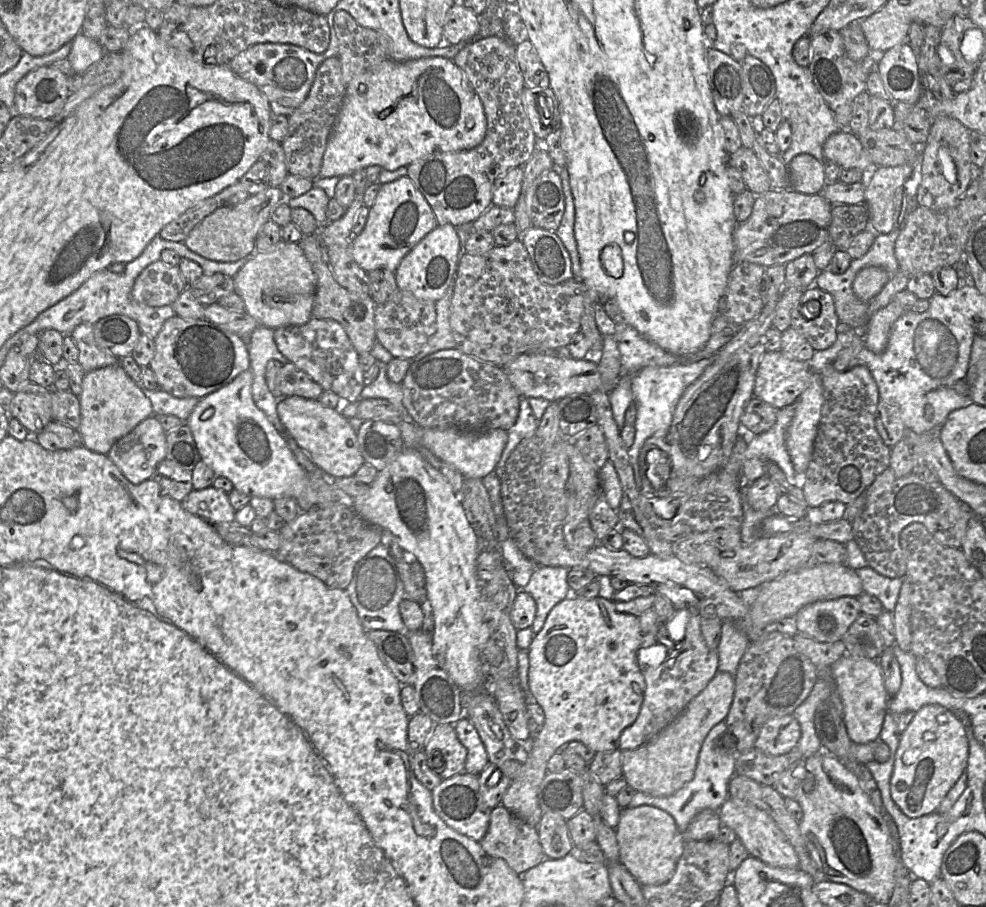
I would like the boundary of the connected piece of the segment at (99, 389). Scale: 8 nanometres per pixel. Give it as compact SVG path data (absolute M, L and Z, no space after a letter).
M119 364L86 373L78 398L81 422L77 430L83 439L83 446L100 454L107 454L117 440L153 414L152 404L142 387Z

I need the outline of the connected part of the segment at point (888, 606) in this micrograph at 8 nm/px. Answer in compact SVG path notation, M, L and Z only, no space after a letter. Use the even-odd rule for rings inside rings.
M870 567L855 570L862 582L863 591L877 597L884 610L893 612L905 578L889 578Z

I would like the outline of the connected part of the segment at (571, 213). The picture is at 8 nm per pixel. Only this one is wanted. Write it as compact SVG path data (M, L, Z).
M567 164L563 168L554 167L554 170L557 171L561 177L562 188L565 196L564 216L560 226L555 232L563 242L570 255L574 279L582 280L581 261L575 238L576 206L570 186L570 178L567 170Z

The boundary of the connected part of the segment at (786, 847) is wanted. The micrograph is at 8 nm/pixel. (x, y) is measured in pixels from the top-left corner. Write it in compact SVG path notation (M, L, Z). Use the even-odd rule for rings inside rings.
M729 797L721 805L718 812L722 826L727 826L734 830L737 839L741 841L751 856L771 866L791 869L799 868L799 858L795 848L766 811L746 801Z

